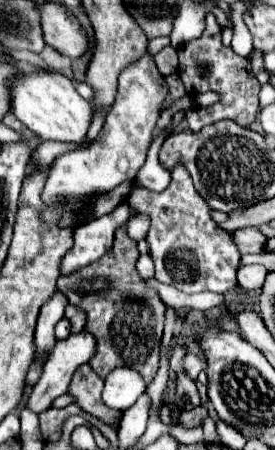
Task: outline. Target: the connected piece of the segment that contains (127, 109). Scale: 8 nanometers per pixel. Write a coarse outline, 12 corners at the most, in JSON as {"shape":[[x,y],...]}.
{"shape":[[150,55],[122,71],[98,137],[56,157],[44,203],[136,177],[168,95]]}

